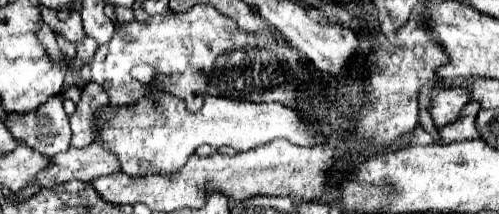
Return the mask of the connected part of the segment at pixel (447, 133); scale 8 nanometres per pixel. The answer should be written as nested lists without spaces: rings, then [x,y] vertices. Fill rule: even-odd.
[[[466,104],[466,108],[462,108],[458,120],[454,120],[454,124],[446,126],[446,128],[438,128],[438,136],[442,142],[458,142],[458,140],[466,140],[466,138],[478,138],[478,130],[474,126],[474,118],[480,110],[480,104]]]

